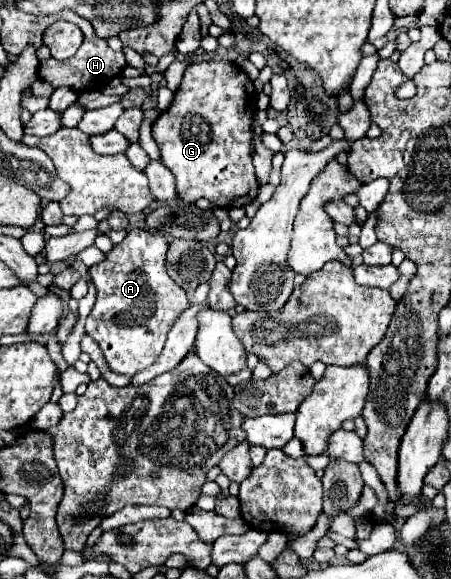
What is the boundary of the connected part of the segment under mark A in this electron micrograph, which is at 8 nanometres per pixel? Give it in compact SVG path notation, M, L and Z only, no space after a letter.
M139 228L129 230L125 240L121 244L115 244L101 264L89 268L91 282L97 288L97 300L93 310L87 316L85 330L99 344L109 368L115 374L135 376L137 372L149 368L163 350L167 328L173 324L175 316L179 316L179 312L183 312L183 308L189 306L185 290L179 284L175 284L165 270L167 248L169 248L167 240L157 232L147 232Z

